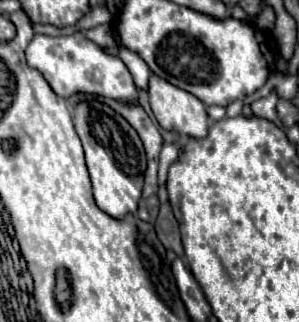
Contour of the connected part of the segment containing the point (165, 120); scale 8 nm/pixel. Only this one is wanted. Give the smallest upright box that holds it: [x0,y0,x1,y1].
[148,75,210,139]

